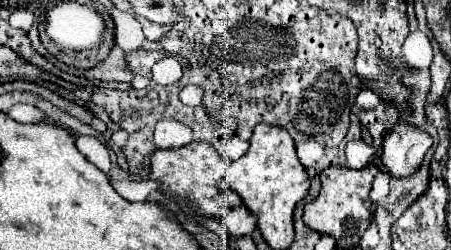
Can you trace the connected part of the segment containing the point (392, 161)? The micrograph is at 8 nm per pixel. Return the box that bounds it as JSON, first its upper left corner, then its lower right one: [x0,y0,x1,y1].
[381,108,433,176]

